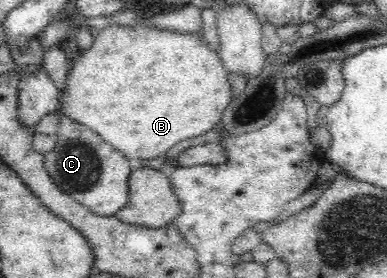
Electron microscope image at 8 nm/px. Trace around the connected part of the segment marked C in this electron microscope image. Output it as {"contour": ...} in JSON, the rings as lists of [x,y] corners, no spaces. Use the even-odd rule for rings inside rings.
{"contour":[[[55,115],[60,118],[57,146],[45,154],[45,169],[55,184],[76,202],[96,215],[110,217],[129,201],[128,180],[135,164],[123,158],[119,150],[113,150],[113,146],[103,142],[87,126],[75,123],[69,117]]]}

